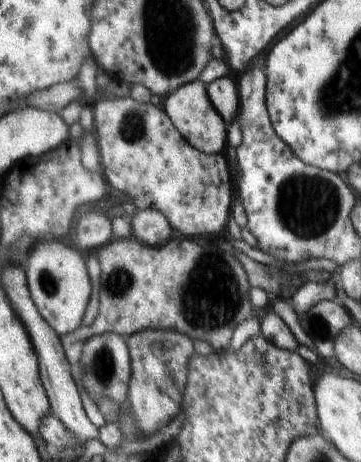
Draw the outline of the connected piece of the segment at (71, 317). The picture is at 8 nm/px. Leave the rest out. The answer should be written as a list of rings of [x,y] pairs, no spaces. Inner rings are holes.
[[[55,240],[51,244],[43,244],[43,248],[39,250],[31,248],[24,263],[31,300],[37,305],[43,320],[46,320],[59,336],[73,332],[79,326],[91,298],[90,273],[85,268],[85,258],[81,254],[82,252],[71,245]]]

